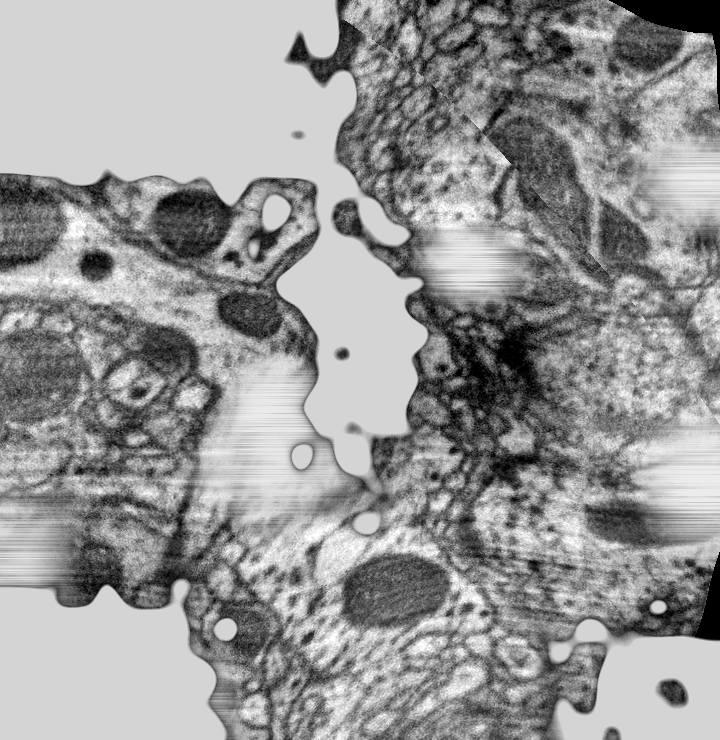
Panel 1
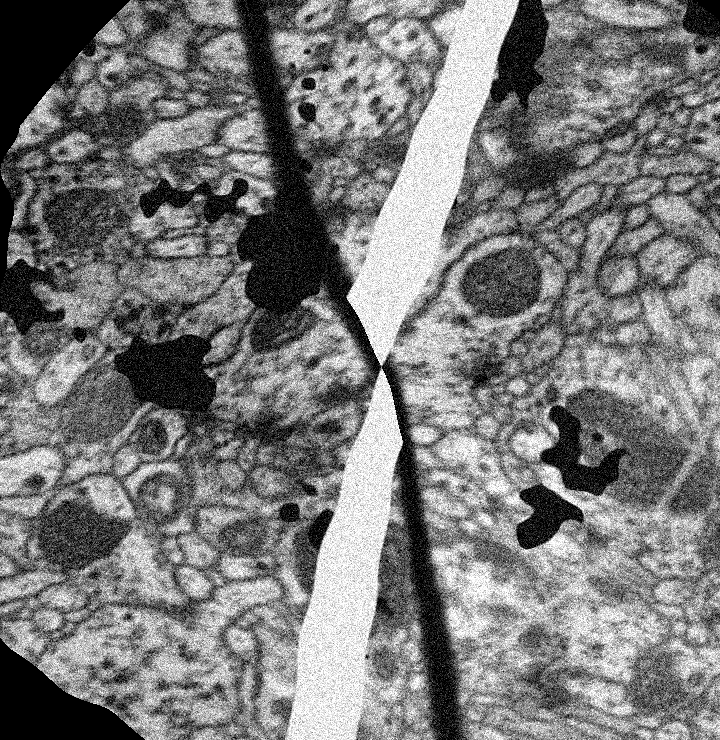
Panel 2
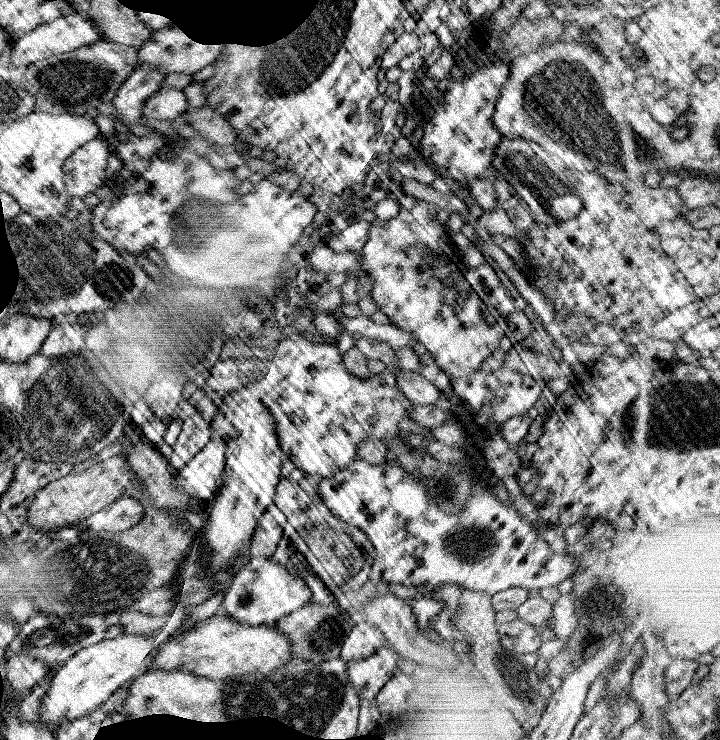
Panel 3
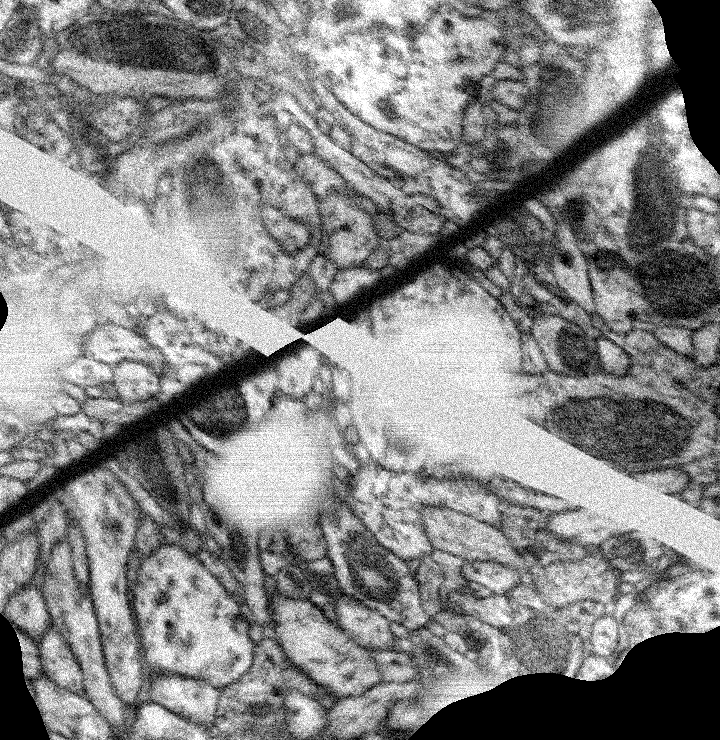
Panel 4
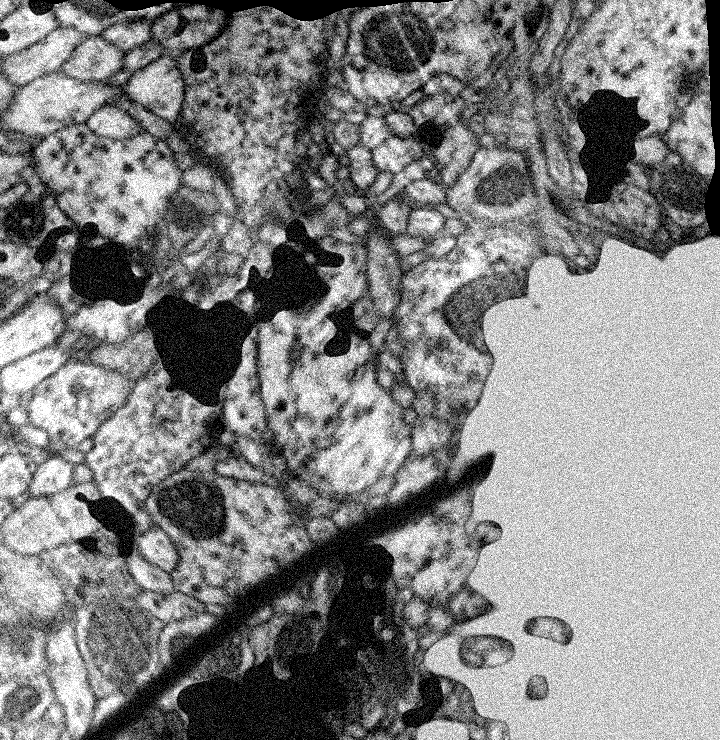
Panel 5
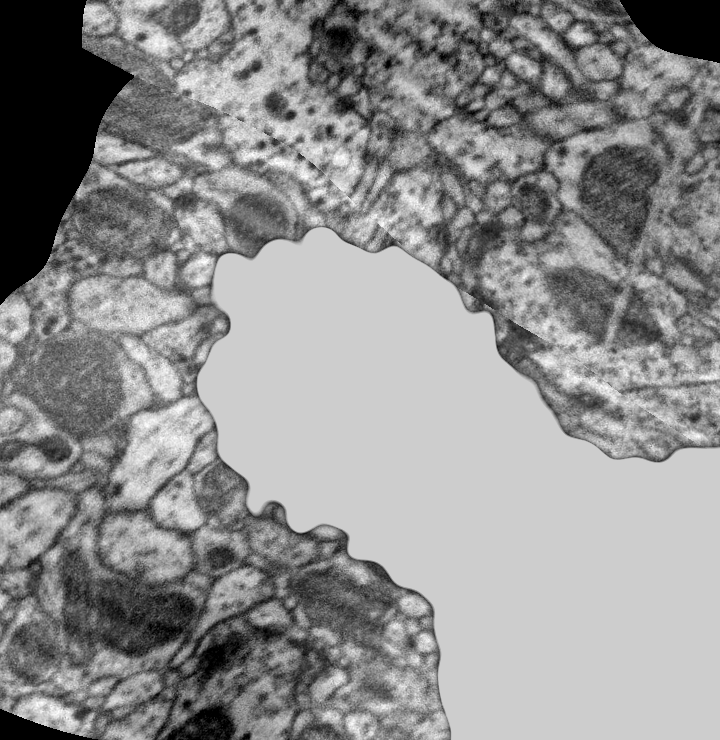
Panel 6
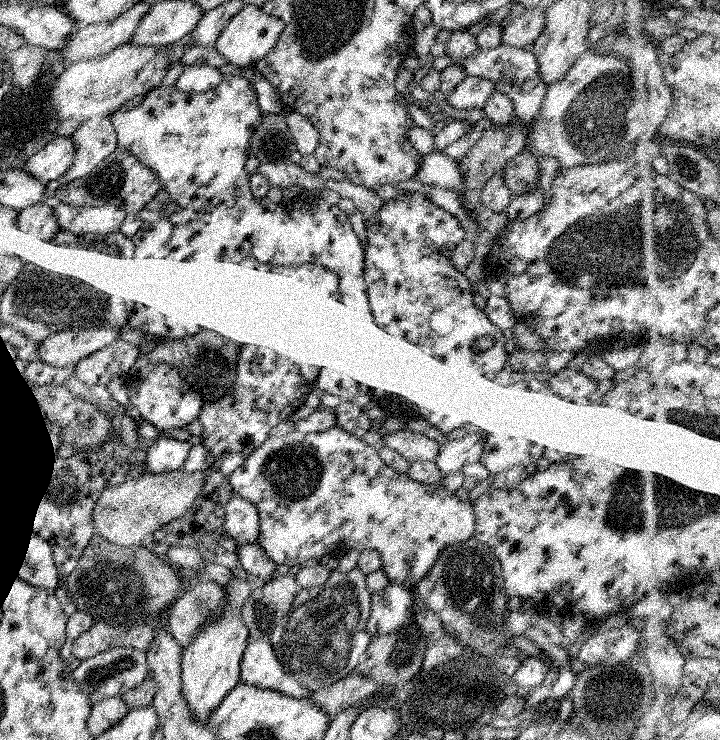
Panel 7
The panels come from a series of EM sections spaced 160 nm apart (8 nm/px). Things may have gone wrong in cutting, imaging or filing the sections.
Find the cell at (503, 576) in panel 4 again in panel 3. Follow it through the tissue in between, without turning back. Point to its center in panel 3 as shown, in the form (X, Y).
(166, 391)

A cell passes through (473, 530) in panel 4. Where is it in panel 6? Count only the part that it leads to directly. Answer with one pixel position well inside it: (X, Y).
(108, 305)

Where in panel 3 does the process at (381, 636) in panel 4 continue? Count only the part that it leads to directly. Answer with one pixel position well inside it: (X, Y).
(62, 341)

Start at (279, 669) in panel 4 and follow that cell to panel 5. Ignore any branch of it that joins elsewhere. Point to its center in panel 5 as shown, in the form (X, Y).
(37, 221)

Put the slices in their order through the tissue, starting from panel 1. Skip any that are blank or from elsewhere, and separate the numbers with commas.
1, 3, 6, 7, 5, 2, 4

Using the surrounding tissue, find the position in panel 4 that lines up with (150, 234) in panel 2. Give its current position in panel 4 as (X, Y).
(500, 601)

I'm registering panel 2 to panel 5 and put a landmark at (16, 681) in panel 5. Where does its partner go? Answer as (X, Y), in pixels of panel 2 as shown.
(1, 369)

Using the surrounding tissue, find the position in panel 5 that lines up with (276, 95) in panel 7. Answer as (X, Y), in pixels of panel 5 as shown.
(182, 155)

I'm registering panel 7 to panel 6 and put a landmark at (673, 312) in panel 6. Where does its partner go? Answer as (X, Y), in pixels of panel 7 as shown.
(699, 218)

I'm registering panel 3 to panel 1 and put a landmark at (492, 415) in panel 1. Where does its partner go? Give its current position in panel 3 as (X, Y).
(555, 345)

